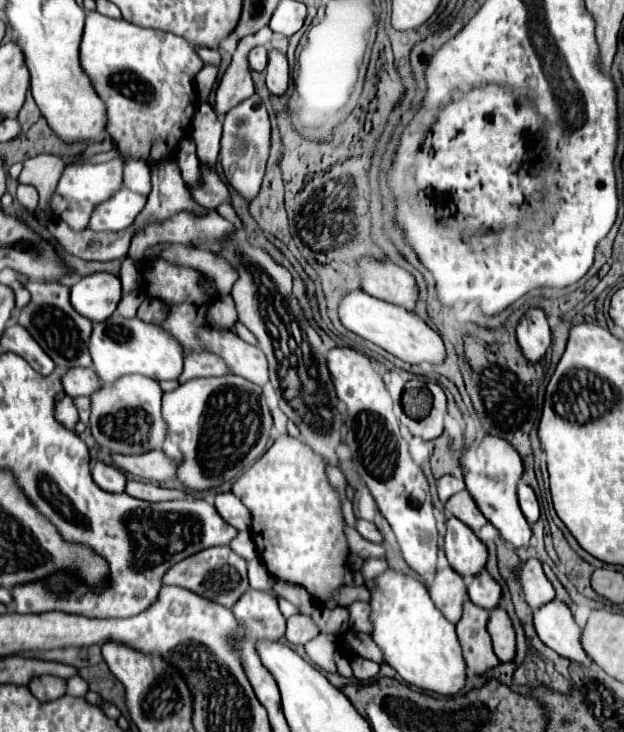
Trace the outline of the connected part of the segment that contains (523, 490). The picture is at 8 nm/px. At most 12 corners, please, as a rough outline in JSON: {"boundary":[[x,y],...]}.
{"boundary":[[529,485],[517,487],[519,505],[527,521],[541,515],[537,497]]}

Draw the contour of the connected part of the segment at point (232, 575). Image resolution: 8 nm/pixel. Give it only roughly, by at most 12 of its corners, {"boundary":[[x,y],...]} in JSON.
{"boundary":[[209,547],[165,573],[231,609],[249,589],[247,561]]}

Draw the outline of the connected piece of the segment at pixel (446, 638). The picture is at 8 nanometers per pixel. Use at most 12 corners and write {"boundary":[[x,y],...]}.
{"boundary":[[387,569],[373,639],[423,691],[465,687],[455,625],[423,583]]}

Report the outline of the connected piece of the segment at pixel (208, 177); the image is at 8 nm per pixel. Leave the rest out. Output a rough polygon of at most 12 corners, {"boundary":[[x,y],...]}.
{"boundary":[[201,167],[203,183],[191,189],[197,203],[217,209],[231,203],[227,185]]}

